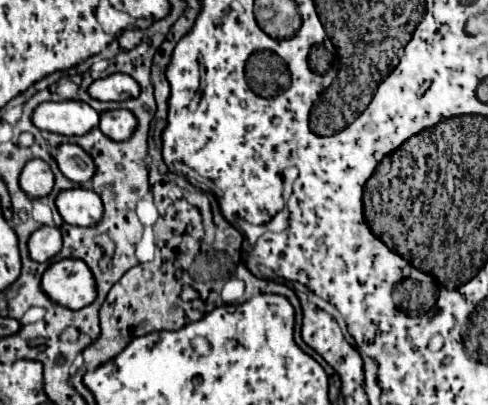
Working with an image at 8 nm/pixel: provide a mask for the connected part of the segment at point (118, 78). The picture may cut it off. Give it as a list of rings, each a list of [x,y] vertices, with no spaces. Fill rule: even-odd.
[[[112,74],[108,78],[96,80],[90,90],[92,98],[96,100],[112,100],[112,102],[122,102],[122,100],[130,100],[130,98],[138,98],[140,94],[140,86],[138,82],[134,82],[134,78],[130,78],[128,74]]]

